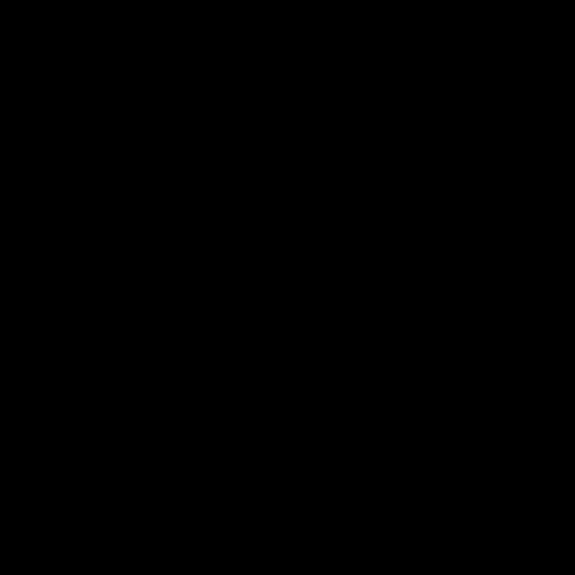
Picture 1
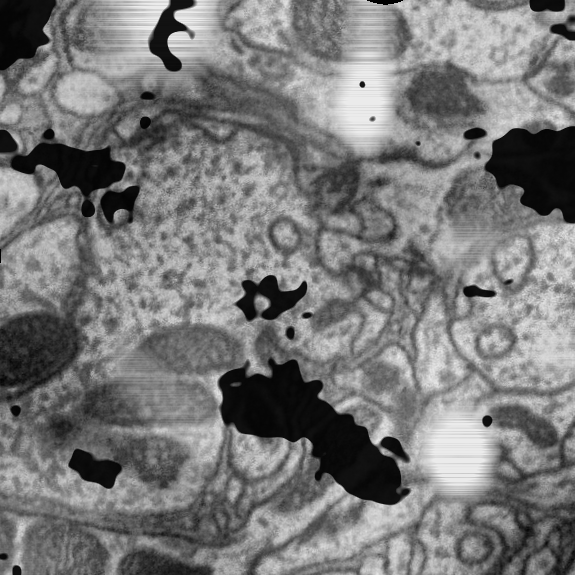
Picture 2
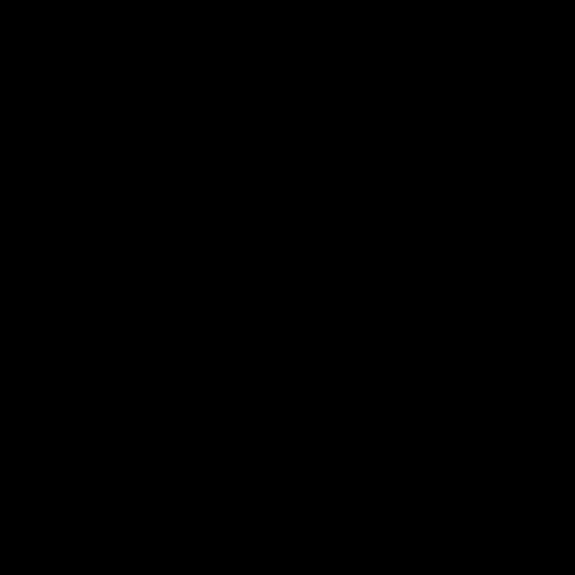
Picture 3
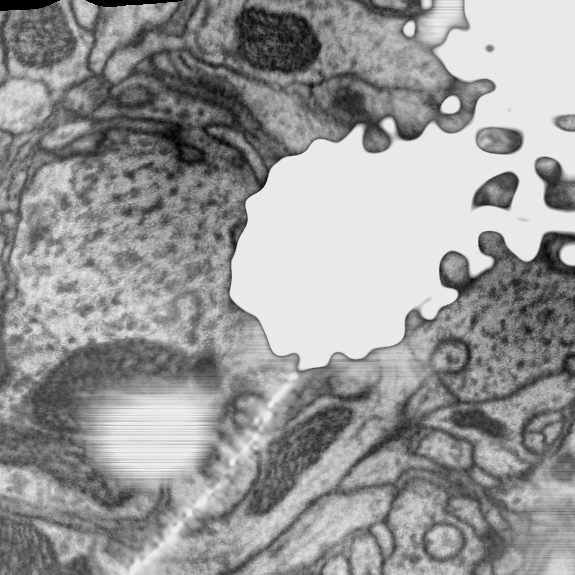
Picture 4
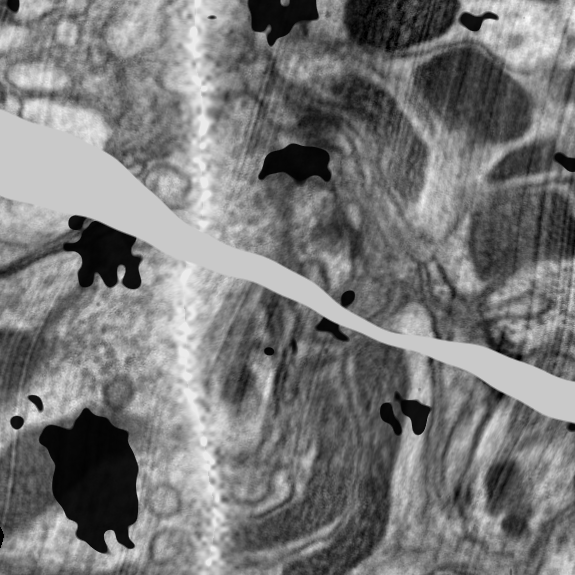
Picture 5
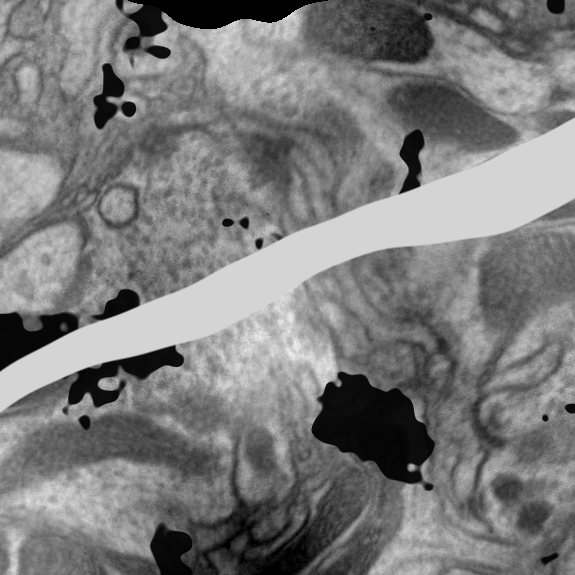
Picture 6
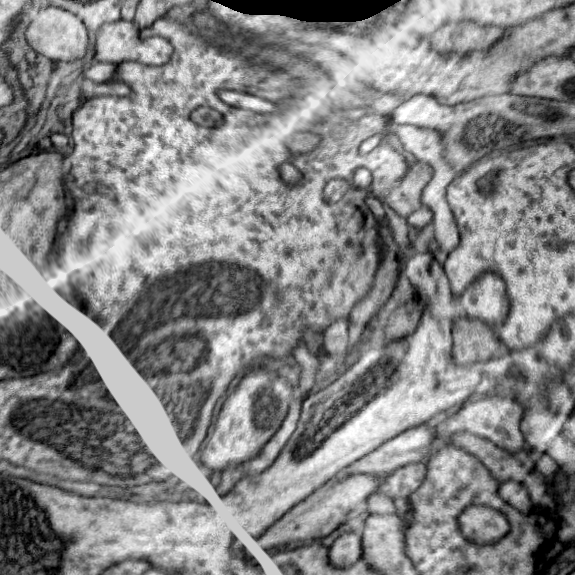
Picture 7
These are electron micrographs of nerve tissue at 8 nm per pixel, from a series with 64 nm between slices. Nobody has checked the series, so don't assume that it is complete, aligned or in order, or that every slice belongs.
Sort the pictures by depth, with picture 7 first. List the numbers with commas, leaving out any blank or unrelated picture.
7, 4, 2, 6, 5

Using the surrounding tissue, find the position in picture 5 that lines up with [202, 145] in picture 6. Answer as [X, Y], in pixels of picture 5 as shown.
[254, 115]

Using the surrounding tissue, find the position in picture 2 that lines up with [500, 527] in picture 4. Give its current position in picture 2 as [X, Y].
[533, 531]

